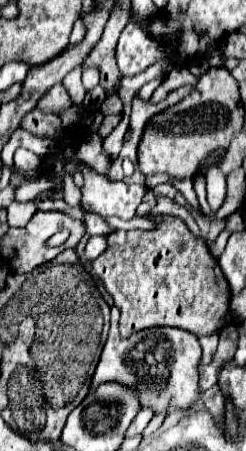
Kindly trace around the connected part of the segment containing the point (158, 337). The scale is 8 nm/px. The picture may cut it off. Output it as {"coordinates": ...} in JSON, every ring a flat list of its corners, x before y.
{"coordinates":[[112,307,108,341,102,349,90,389,96,389,102,383,120,383,138,395,142,409,148,407,154,413,166,415,174,413,176,409,188,411,200,397,200,357,202,347,198,337,176,327,150,327,148,331,138,331,132,337,122,339,118,333,118,309]]}

